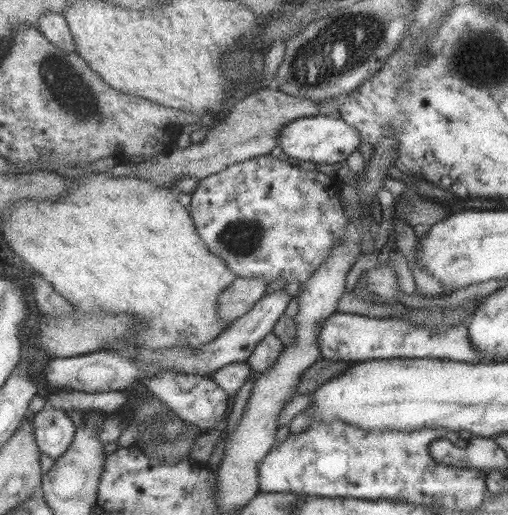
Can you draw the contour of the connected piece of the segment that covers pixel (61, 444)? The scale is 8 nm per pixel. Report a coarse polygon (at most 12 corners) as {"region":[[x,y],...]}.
{"region":[[48,406],[29,417],[39,452],[52,459],[73,442],[64,410]]}

